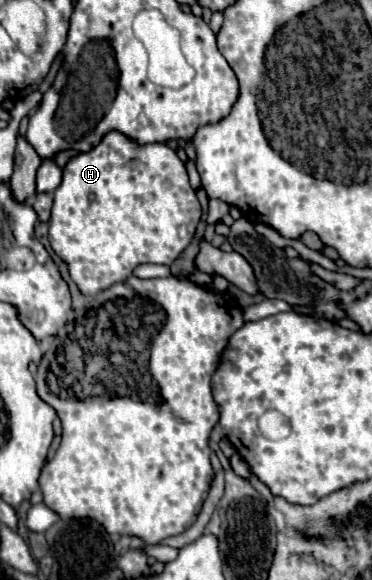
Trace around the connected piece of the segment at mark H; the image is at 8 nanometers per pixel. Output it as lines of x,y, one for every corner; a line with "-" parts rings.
112,130
90,152
80,152
80,154
76,154
74,158
70,158
66,162
66,166
62,170
62,182
60,182
60,186
54,192
54,206
52,206
52,218
50,218
50,234
48,234
48,238
50,238
50,246
54,248
54,252
68,264
70,276
76,282
76,286
80,288
80,292
82,294
96,294
98,290
110,288
112,284
122,282
128,276
132,276
132,270
138,264
152,262
152,264
166,264
166,266
170,266
180,256
180,252
192,242
200,218
202,218
202,206
200,206
200,202
196,198
196,192
192,190
192,186
188,182
188,174
186,174
184,162
176,156
176,152
172,148
166,146
166,144
158,144
158,142
156,144
138,144
136,140
124,136
122,132

